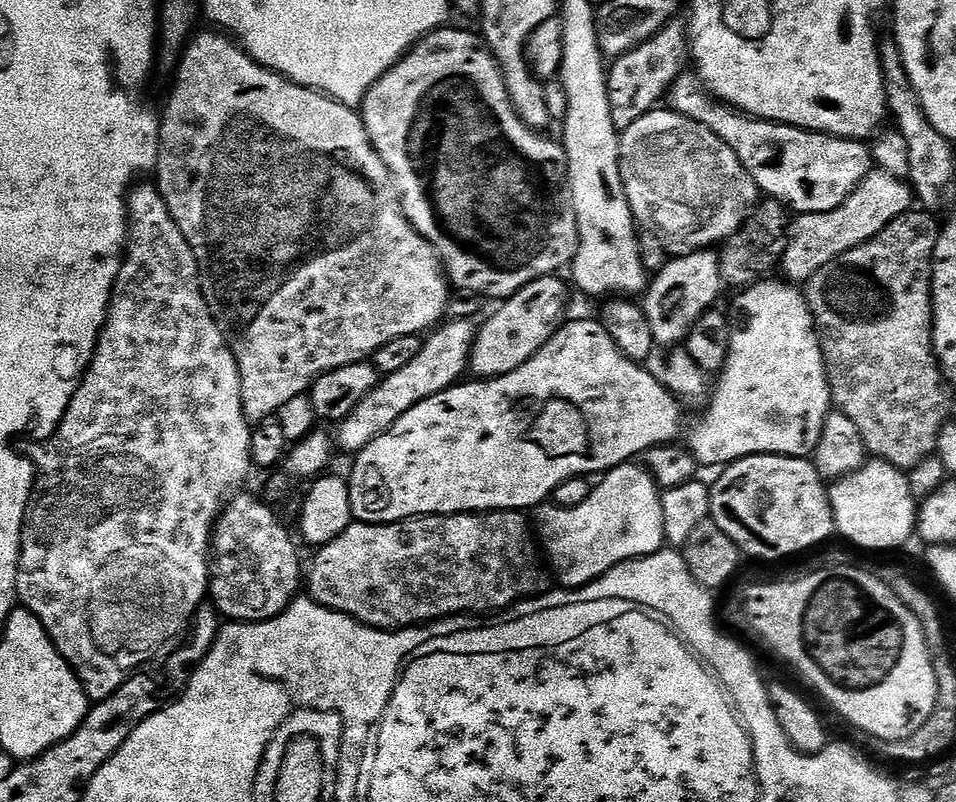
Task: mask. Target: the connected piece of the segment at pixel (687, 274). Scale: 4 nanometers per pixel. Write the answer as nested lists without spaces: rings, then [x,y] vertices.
[[[715,251],[691,252],[685,256],[673,256],[661,264],[656,277],[651,277],[643,293],[642,309],[649,320],[657,345],[680,346],[692,333],[694,322],[713,307],[720,296],[720,257]]]

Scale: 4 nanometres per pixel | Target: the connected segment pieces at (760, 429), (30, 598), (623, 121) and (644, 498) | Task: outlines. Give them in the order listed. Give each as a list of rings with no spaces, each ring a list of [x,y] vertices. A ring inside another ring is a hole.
[[[765,278],[757,282],[757,284],[752,284],[749,288],[737,291],[735,293],[736,301],[732,304],[732,312],[730,311],[730,323],[732,325],[732,333],[730,334],[730,346],[728,347],[728,357],[724,363],[724,367],[720,369],[718,375],[714,380],[714,387],[710,392],[710,399],[707,401],[706,409],[708,408],[708,413],[705,414],[704,420],[700,420],[692,428],[692,433],[689,434],[688,440],[686,439],[686,447],[692,451],[692,456],[696,459],[697,465],[704,466],[704,464],[720,464],[719,466],[727,466],[733,464],[735,460],[741,460],[743,456],[799,456],[801,458],[808,458],[815,453],[818,442],[822,438],[822,426],[826,422],[830,409],[833,407],[832,402],[832,391],[828,389],[828,375],[824,369],[824,355],[820,349],[820,338],[816,334],[816,321],[812,319],[812,311],[808,309],[808,298],[803,291],[800,292],[795,283],[789,282],[787,279],[779,278],[780,280],[772,280],[773,278]]]
[[[152,182],[139,184],[128,193],[128,242],[112,291],[112,301],[108,304],[104,329],[100,331],[92,361],[80,377],[78,390],[74,398],[70,398],[64,420],[52,435],[52,453],[35,473],[32,496],[24,515],[24,529],[20,531],[20,569],[16,579],[19,603],[34,613],[38,622],[42,622],[49,638],[76,672],[92,702],[110,698],[128,681],[129,676],[143,669],[140,668],[143,664],[150,663],[159,652],[167,653],[185,635],[193,614],[205,603],[210,592],[212,529],[216,527],[216,520],[224,511],[225,504],[243,489],[240,487],[248,471],[254,468],[250,454],[252,428],[242,410],[238,366],[228,339],[222,330],[218,330],[210,314],[210,306],[200,285],[194,250],[188,245],[188,240],[182,238],[182,230],[178,230],[178,222],[174,222],[159,187]]]
[[[673,18],[658,34],[611,63],[608,73],[610,116],[617,131],[628,129],[638,118],[653,111],[659,105],[657,103],[667,97],[673,82],[685,69],[689,54],[690,36],[687,23],[680,21],[680,18]]]
[[[629,462],[620,465],[619,468],[611,469],[599,477],[600,485],[597,483],[593,487],[592,493],[586,498],[586,502],[582,502],[582,506],[574,506],[573,508],[558,508],[555,503],[545,502],[535,509],[534,515],[534,532],[538,537],[539,543],[542,545],[543,551],[546,553],[547,563],[550,565],[551,571],[560,579],[559,587],[564,590],[573,588],[584,588],[587,584],[594,583],[599,576],[604,576],[611,568],[618,566],[627,560],[636,560],[640,556],[649,556],[655,552],[661,551],[665,547],[664,527],[662,526],[662,502],[660,494],[662,489],[656,485],[656,479],[648,473],[647,468],[636,462]]]

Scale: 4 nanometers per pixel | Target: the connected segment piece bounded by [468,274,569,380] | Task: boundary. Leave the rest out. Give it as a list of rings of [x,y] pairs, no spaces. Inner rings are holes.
[[[559,275],[543,276],[530,282],[522,290],[508,297],[488,321],[476,329],[476,340],[472,343],[472,354],[468,366],[473,377],[493,380],[495,376],[505,376],[518,366],[530,362],[546,342],[565,323],[564,307],[568,304],[569,285],[560,281]]]

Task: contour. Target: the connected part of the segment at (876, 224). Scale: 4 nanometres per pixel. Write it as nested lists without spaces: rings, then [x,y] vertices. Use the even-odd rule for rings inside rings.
[[[873,167],[854,194],[829,212],[805,212],[791,221],[786,250],[782,257],[783,275],[792,282],[807,282],[822,266],[834,262],[842,254],[870,242],[890,222],[902,214],[913,211],[914,193],[911,183],[903,176],[886,174],[886,170]],[[801,280],[801,281],[800,281]]]

